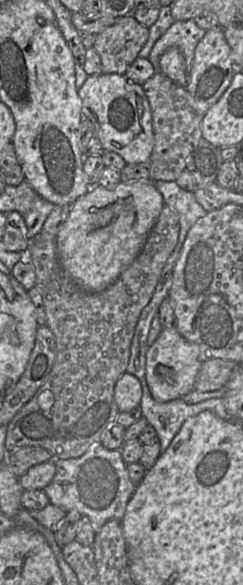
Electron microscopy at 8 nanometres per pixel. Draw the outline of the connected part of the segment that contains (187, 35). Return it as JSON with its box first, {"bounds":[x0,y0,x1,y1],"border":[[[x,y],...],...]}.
{"bounds":[148,19,206,77],"border":[[[193,19],[175,20],[168,30],[156,41],[149,54],[148,58],[155,71],[160,71],[159,62],[162,54],[170,47],[177,47],[184,56],[189,77],[195,48],[205,34],[206,30],[200,28]]]}

